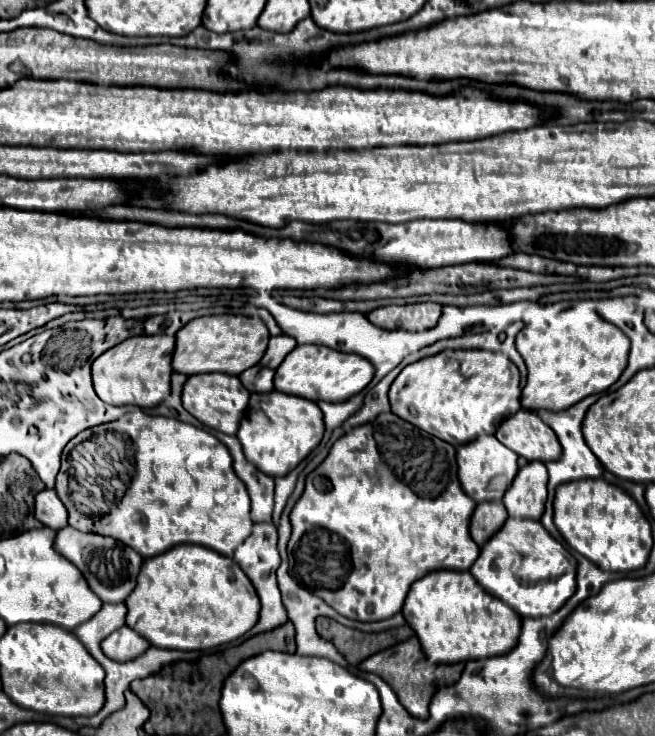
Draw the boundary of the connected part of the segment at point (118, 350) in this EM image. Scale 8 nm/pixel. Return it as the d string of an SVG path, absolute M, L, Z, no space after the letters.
M133 336L123 340L121 344L113 346L111 350L107 350L105 354L101 354L95 362L93 362L93 386L97 396L111 404L111 406L139 406L139 408L151 408L161 404L167 396L169 396L169 380L171 380L171 356L175 350L175 338L173 336Z

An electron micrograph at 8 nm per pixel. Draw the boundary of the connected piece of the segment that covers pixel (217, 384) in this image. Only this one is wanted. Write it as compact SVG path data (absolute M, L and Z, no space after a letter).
M195 374L183 386L183 408L195 416L201 424L219 430L223 434L235 434L249 402L249 390L237 376L229 374Z

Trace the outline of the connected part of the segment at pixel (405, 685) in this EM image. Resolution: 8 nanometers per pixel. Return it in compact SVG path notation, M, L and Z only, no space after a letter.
M409 638L401 644L395 644L387 650L381 650L373 656L369 656L367 660L363 660L359 664L359 670L365 670L365 672L373 672L377 676L381 676L391 688L393 692L397 692L397 698L399 702L403 704L403 708L417 716L417 718L427 718L427 708L429 708L429 700L431 696L435 694L435 690L439 690L441 686L447 686L447 684L453 684L461 670L463 670L463 664L451 664L451 666L435 666L435 664L429 664L419 648L419 642L415 638Z

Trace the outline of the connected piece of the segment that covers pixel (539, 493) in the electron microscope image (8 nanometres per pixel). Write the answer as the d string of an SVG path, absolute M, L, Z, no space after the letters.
M529 462L523 466L509 490L503 504L511 518L539 520L547 500L547 468L543 462Z

